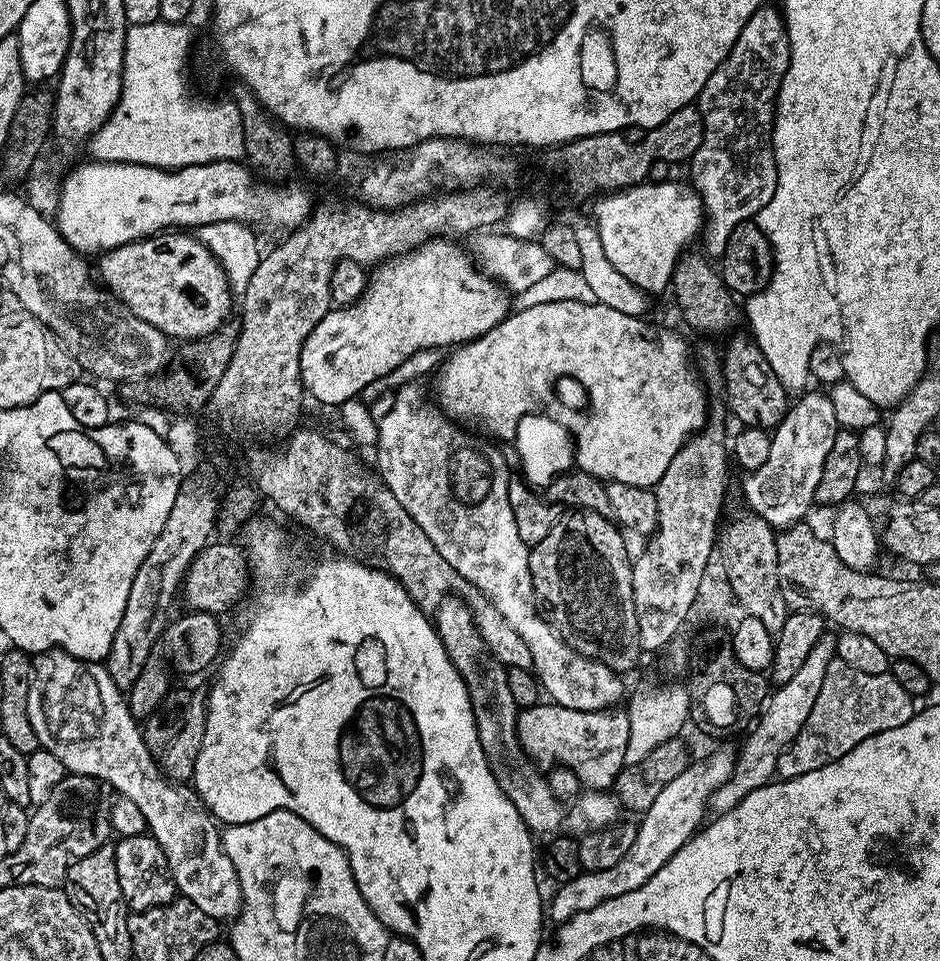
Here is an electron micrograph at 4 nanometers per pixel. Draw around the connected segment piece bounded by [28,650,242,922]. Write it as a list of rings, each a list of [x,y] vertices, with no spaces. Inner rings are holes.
[[[59,650],[39,653],[32,670],[28,713],[30,726],[34,726],[40,747],[54,754],[54,758],[62,762],[65,770],[77,776],[92,776],[110,788],[112,784],[113,793],[130,798],[130,802],[142,810],[147,831],[156,839],[158,846],[162,846],[162,854],[166,854],[166,862],[172,871],[172,882],[183,899],[194,902],[198,910],[210,914],[210,918],[218,922],[228,922],[240,915],[242,890],[234,862],[230,862],[224,853],[224,841],[217,821],[200,801],[195,787],[184,782],[173,782],[162,774],[157,757],[146,750],[144,734],[137,717],[129,710],[127,699],[122,695],[122,690],[114,686],[103,663],[80,660],[77,656]]]

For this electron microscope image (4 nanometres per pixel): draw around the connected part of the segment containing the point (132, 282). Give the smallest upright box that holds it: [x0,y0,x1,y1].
[98,230,234,342]

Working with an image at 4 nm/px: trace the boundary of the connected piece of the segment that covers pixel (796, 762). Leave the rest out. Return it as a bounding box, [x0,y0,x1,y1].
[776,659,914,780]

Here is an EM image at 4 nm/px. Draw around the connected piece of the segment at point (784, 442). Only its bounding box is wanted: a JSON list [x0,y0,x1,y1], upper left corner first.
[744,391,838,530]

